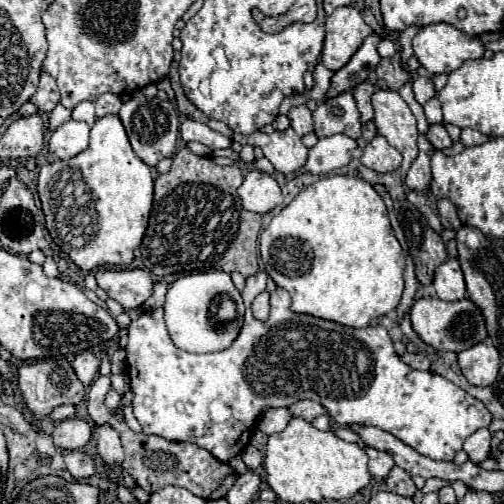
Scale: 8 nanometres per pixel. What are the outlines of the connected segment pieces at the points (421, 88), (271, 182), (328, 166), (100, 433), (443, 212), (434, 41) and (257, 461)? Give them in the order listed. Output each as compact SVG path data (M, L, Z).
M417 77L417 79L413 79L413 93L415 93L415 99L421 105L425 105L429 99L433 99L437 95L431 77Z
M257 169L249 171L245 175L245 181L237 189L237 193L241 197L243 207L247 211L253 211L259 215L273 211L283 201L283 195L281 195L277 181L271 175L261 173Z
M331 135L317 141L315 147L309 149L309 159L305 169L313 175L325 175L339 167L349 165L351 151L357 149L357 141L347 135Z
M107 423L97 427L97 451L99 451L101 459L103 459L109 467L121 465L123 459L125 459L119 433L117 433L113 427L109 427Z
M439 199L437 201L437 211L439 211L443 227L451 227L451 229L459 229L461 227L457 211L455 211L455 207L453 207L453 203L449 199Z
M435 23L413 37L413 51L431 75L439 75L455 71L467 59L481 59L485 47L479 37L461 33L447 23Z
M247 445L247 447L245 447L245 451L241 453L241 459L243 459L245 465L247 465L249 469L253 469L253 471L257 471L257 469L261 467L261 463L263 463L263 457L261 457L259 449L255 449L253 445Z

